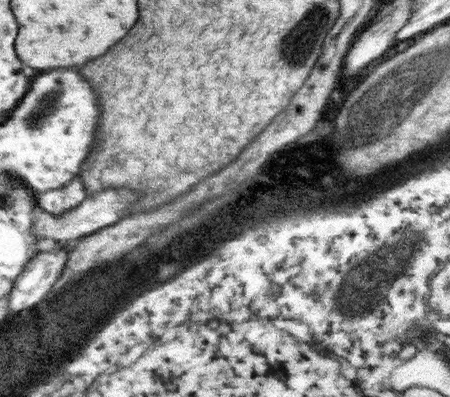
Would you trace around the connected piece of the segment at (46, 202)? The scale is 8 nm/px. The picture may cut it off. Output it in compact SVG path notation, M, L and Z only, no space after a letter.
M80 174L69 185L65 185L65 188L37 193L37 198L39 198L40 208L45 208L53 215L65 215L71 209L79 207L88 198L88 193L83 175Z

